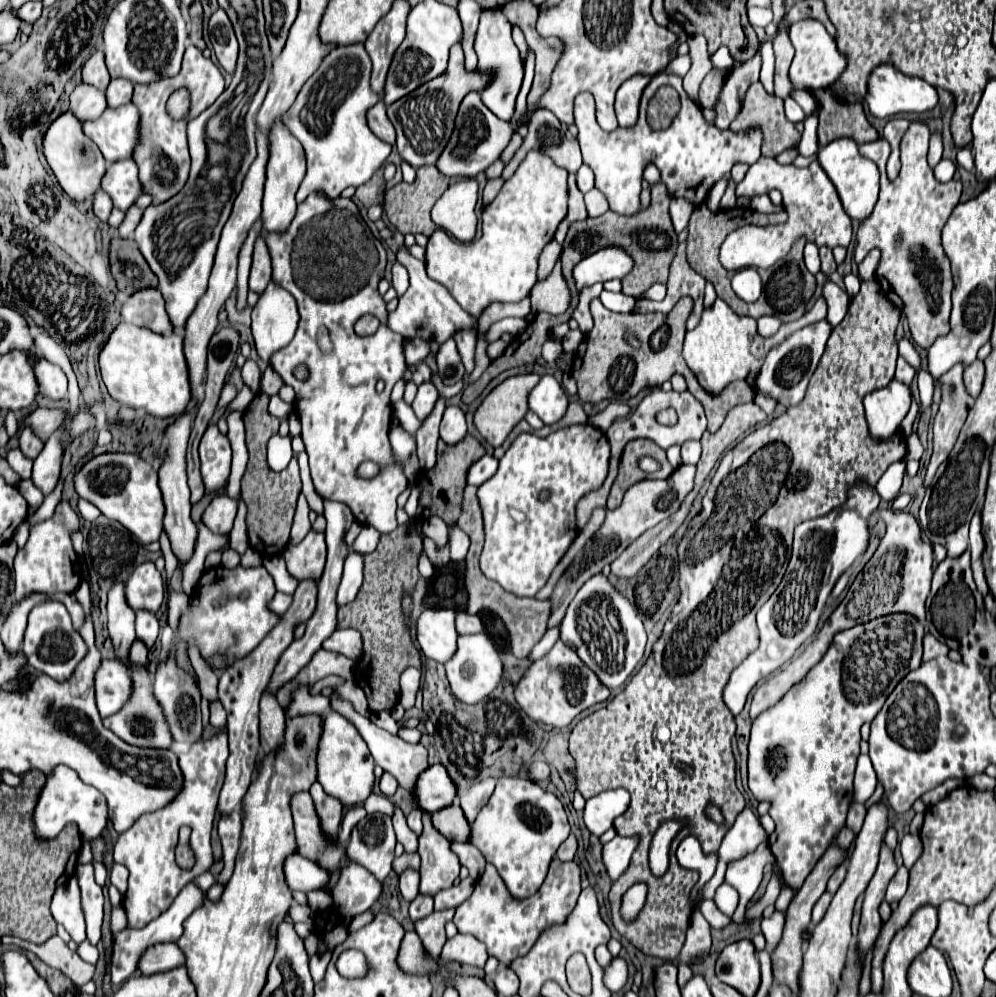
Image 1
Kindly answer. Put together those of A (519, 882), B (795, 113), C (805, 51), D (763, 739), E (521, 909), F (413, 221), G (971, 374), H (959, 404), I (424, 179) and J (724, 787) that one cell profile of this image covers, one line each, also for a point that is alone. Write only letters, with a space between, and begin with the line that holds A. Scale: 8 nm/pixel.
A
B
C
D
E
F I
G
H
J

